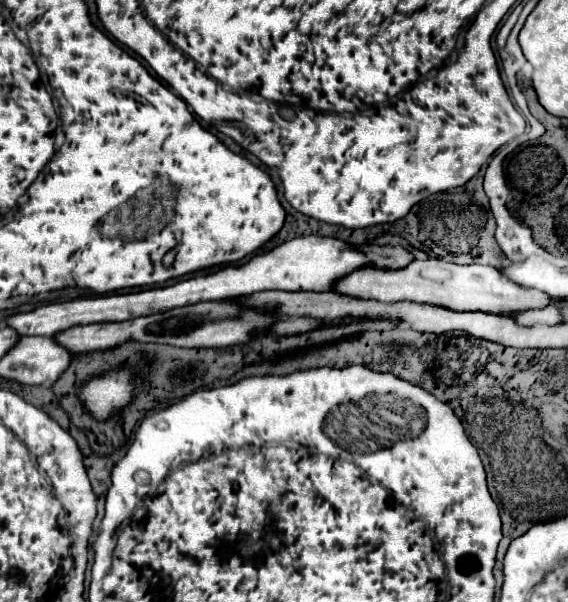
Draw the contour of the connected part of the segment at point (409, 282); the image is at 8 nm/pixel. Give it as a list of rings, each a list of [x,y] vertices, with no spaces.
[[[440,259],[412,261],[408,267],[398,271],[380,271],[380,269],[358,269],[340,277],[332,291],[344,293],[348,297],[362,297],[374,301],[420,301],[430,305],[446,305],[456,311],[486,311],[486,313],[506,313],[506,311],[522,311],[530,307],[544,307],[552,301],[544,293],[536,293],[534,289],[522,289],[520,285],[508,281],[494,267],[484,265],[456,265],[444,263]]]

